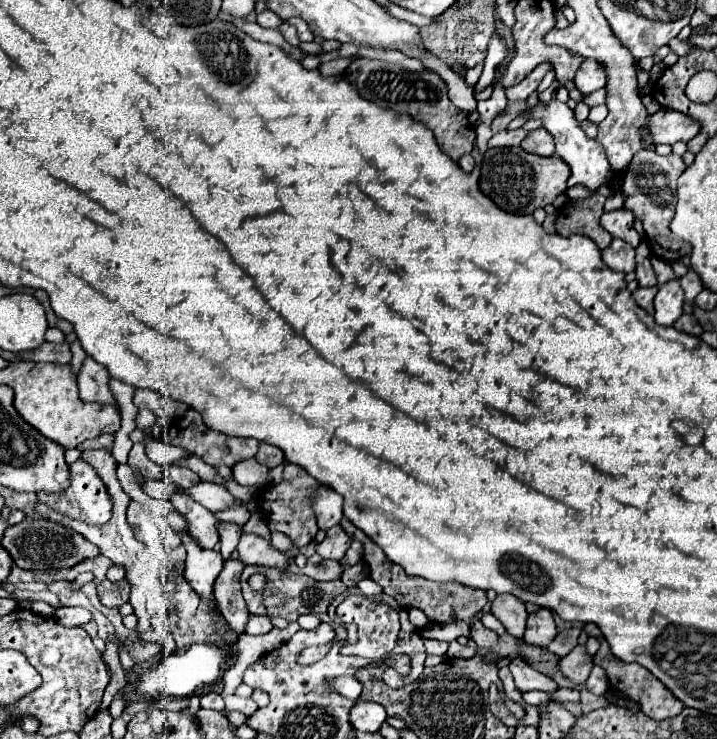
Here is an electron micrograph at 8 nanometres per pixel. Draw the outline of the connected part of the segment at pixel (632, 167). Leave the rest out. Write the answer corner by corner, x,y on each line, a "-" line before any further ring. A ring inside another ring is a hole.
645,149
645,151
639,151
633,155
631,163
627,165
627,169
623,173
623,183
621,183
621,193
625,197
627,209
633,211
633,215
643,221
647,243
649,243
653,255
667,263
679,261
681,257
691,253
691,247
683,239
673,235
669,229
669,223
671,223
673,211
675,211
675,203
677,203
677,179
681,177
681,173
685,169
687,169
687,165
683,163
683,159
679,155
671,153
667,157
661,157
653,149

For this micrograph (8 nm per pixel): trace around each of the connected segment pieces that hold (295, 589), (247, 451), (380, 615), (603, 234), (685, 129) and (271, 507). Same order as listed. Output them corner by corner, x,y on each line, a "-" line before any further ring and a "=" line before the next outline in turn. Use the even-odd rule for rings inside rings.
245,567
243,577
241,577
241,587
243,587
243,597
245,597
245,603
247,603
247,609
249,609
251,615
269,615
269,617
279,615
279,617
291,619
291,621
297,621
297,617
305,615
305,613
317,615
321,621
331,621
327,617
327,607
339,595
335,591
335,587
341,593
345,591
345,585
339,579
329,581
329,583
321,583
321,581
315,581
311,577
305,577
305,575
293,575
293,573
271,569
271,567
-
253,573
261,573
267,579
267,585
259,593
251,591
251,587
247,583
-
291,577
299,577
299,579
291,579
=
189,409
185,413
183,419
177,419
171,423
171,427
165,429
163,433
163,441
169,441
171,445
175,447
183,447
187,451
191,451
193,455
201,457
207,465
229,465
233,467
235,463
239,461
245,461
249,457
253,457
257,453
257,447
259,447
259,441
255,439
241,439
241,437
227,437
223,433
217,433
217,431
211,431
203,425
201,421
201,415
193,409
=
362,595
348,596
338,607
337,616
341,623
353,623
357,627
357,641
353,645
343,645
343,655
359,655
367,659
383,659
395,647
399,633
399,615
385,603
375,602
=
591,195
587,199
571,199
565,203
557,213
555,229
559,235
569,237
569,235
587,235
599,249
605,249
613,237
601,227
599,219
603,215
603,195
=
661,109
649,117
649,129
655,143
677,143
691,141
699,131
701,123
673,109
=
287,463
285,473
283,473
283,481
275,487
269,487
265,493
265,501
263,501
263,513
269,515
269,529
271,531
281,531
285,533
295,547
305,547
309,545
315,535
317,535
317,523
315,523
315,513
311,507
311,497
317,491
319,483
299,465
291,465

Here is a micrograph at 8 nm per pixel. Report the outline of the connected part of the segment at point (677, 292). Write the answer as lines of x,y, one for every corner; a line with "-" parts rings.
671,279
659,287
655,295
655,323
673,325
683,313
683,289
679,279

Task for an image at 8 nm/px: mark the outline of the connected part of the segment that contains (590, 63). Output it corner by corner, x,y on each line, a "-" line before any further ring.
583,59
583,63
579,65
579,71
575,73
575,87
583,93
589,95
597,89
605,87
605,71
599,63
595,63
593,59

